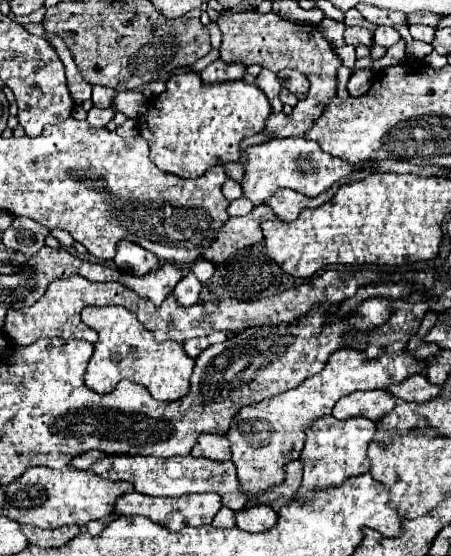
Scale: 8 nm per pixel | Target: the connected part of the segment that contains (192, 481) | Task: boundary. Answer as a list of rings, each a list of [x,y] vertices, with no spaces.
[[[108,455],[102,461],[94,463],[92,469],[96,475],[110,481],[130,481],[138,493],[144,495],[164,495],[180,497],[186,493],[206,493],[214,491],[222,497],[222,503],[234,511],[246,509],[250,505],[248,495],[240,489],[236,467],[232,461],[212,461],[206,457],[130,457],[130,455]]]

